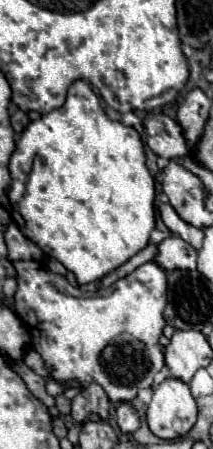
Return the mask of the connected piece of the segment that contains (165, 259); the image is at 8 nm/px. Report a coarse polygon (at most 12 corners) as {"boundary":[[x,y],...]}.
{"boundary":[[173,235],[159,243],[163,269],[193,271],[197,251]]}

